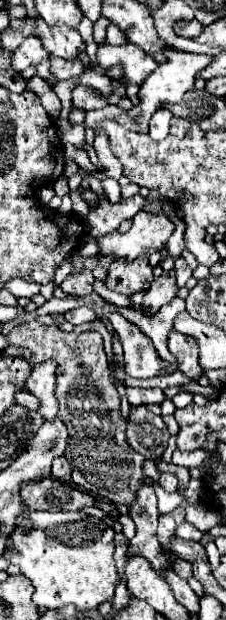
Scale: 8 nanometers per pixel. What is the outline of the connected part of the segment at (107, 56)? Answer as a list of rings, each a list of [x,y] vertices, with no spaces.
[[[131,42],[123,46],[101,46],[97,50],[97,62],[99,66],[121,66],[123,76],[127,80],[127,94],[131,102],[137,102],[137,92],[141,88],[141,82],[155,70],[159,64],[147,56],[139,46],[133,46]]]

